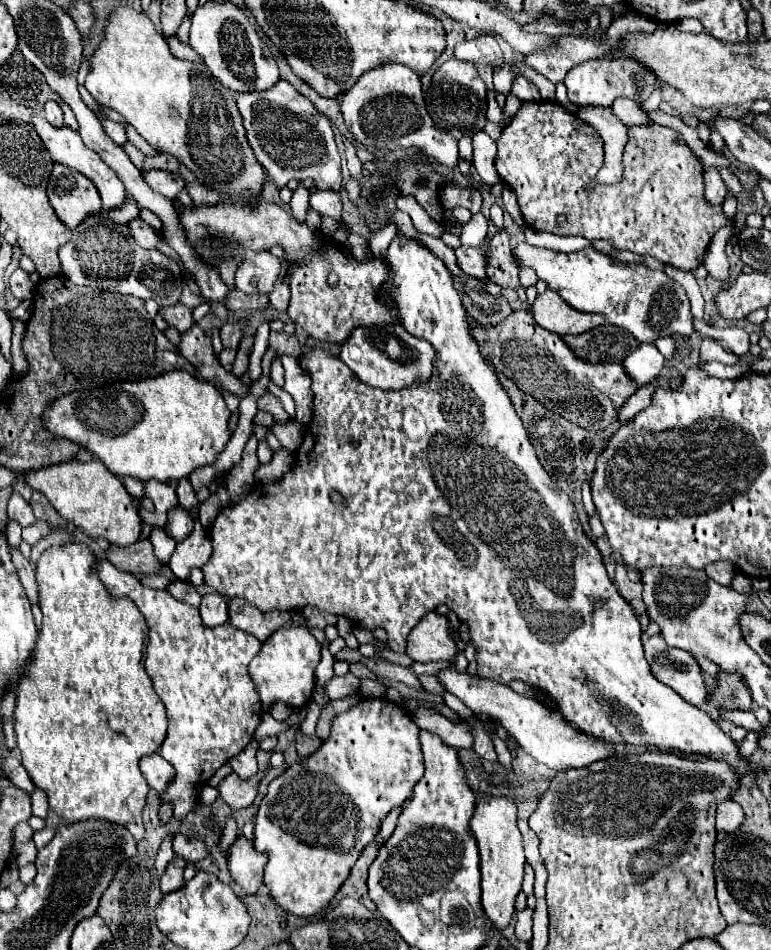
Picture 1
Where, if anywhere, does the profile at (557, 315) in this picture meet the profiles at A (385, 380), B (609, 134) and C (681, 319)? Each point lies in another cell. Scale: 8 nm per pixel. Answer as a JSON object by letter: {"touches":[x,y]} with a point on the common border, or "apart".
{"A":"apart","B":"apart","C":{"touches":[572,306]}}

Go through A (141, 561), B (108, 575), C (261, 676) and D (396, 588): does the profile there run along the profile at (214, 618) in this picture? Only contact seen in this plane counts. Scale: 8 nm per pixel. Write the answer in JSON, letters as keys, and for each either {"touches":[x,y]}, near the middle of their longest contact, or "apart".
{"A":"apart","B":{"touches":[205,624]},"C":"apart","D":{"touches":[220,594]}}

